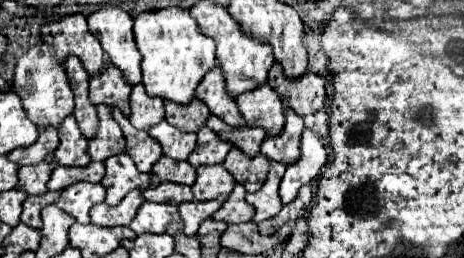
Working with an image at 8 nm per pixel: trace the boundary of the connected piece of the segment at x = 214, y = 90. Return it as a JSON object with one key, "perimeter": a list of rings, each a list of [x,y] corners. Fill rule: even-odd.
{"perimeter":[[[215,66],[207,78],[203,78],[203,84],[199,84],[195,98],[207,104],[213,116],[219,116],[223,122],[227,122],[233,128],[241,128],[245,124],[243,116],[239,116],[235,100],[231,100],[225,92],[225,80],[221,74],[221,68]]]}

